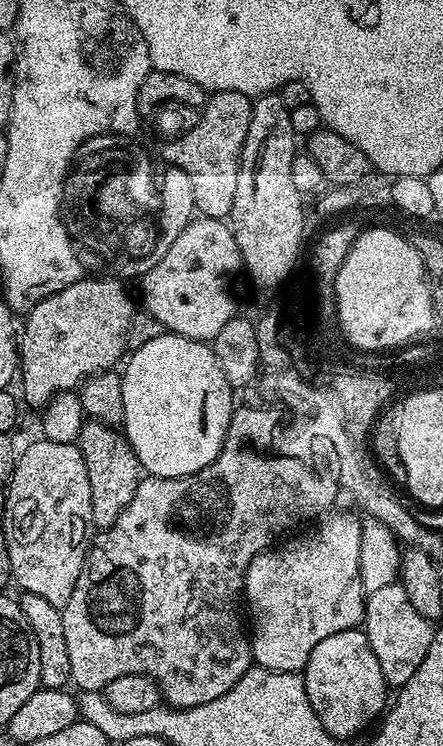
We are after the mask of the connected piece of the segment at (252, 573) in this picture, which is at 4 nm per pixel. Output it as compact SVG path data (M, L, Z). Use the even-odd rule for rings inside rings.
M338 512L327 515L322 521L319 521L313 528L312 532L302 536L289 537L288 541L281 541L274 547L260 552L255 556L247 568L247 574L244 576L244 598L246 606L250 608L250 633L249 644L251 646L253 663L257 667L274 670L275 672L300 672L308 664L310 654L313 653L314 647L318 646L321 640L328 638L331 634L341 633L342 630L357 628L363 623L364 605L366 593L364 584L361 582L361 521L359 518L350 514L338 514Z

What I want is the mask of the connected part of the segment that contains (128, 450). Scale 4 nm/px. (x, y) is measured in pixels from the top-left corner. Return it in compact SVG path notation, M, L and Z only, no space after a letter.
M89 419L80 431L78 447L86 462L86 474L90 474L93 525L107 526L118 522L118 514L130 506L130 498L134 498L134 490L138 490L142 479L142 469L134 450L128 445L128 437L111 424Z

